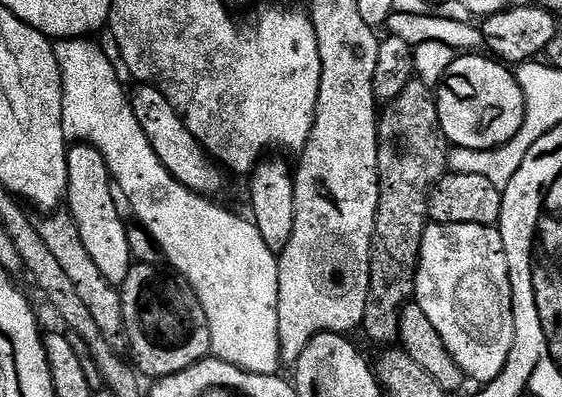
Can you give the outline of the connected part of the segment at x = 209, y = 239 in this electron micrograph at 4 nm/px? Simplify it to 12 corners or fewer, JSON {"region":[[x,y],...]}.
{"region":[[115,34],[56,41],[66,141],[92,144],[199,298],[216,359],[278,375],[278,253],[182,184]]}

